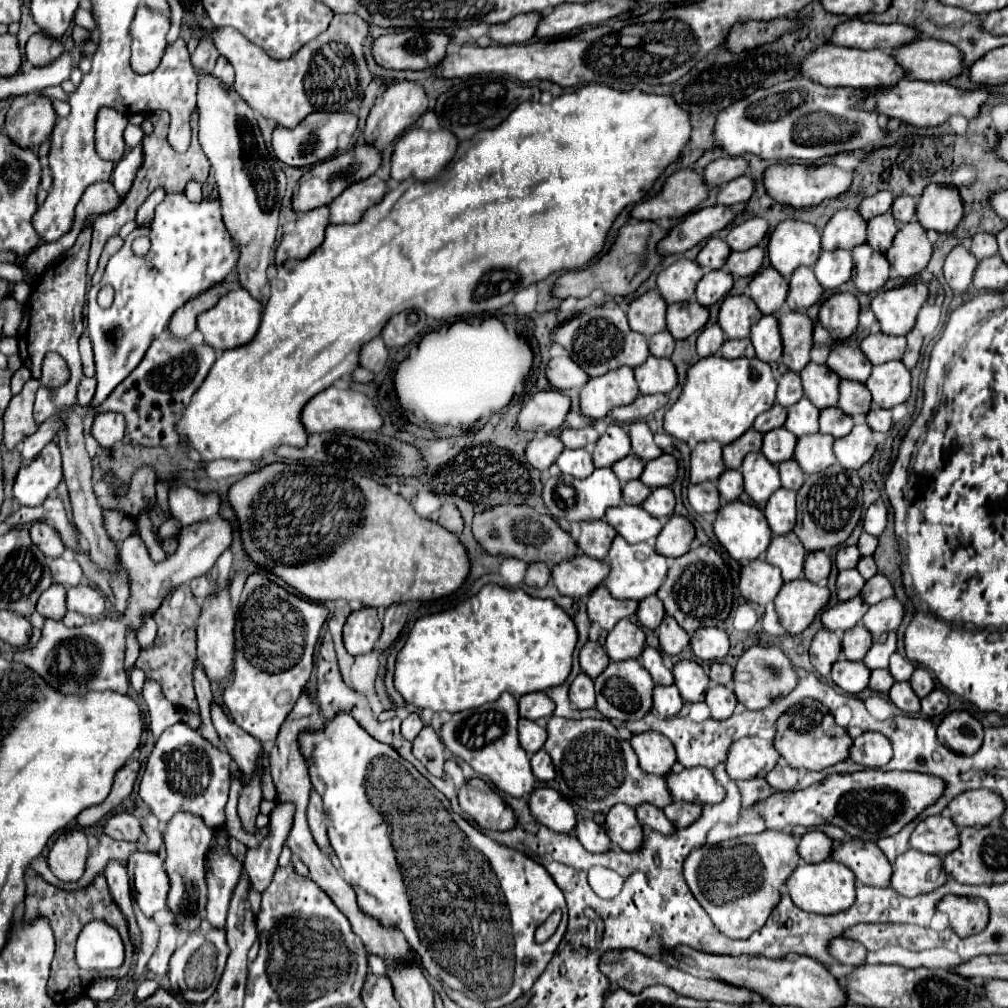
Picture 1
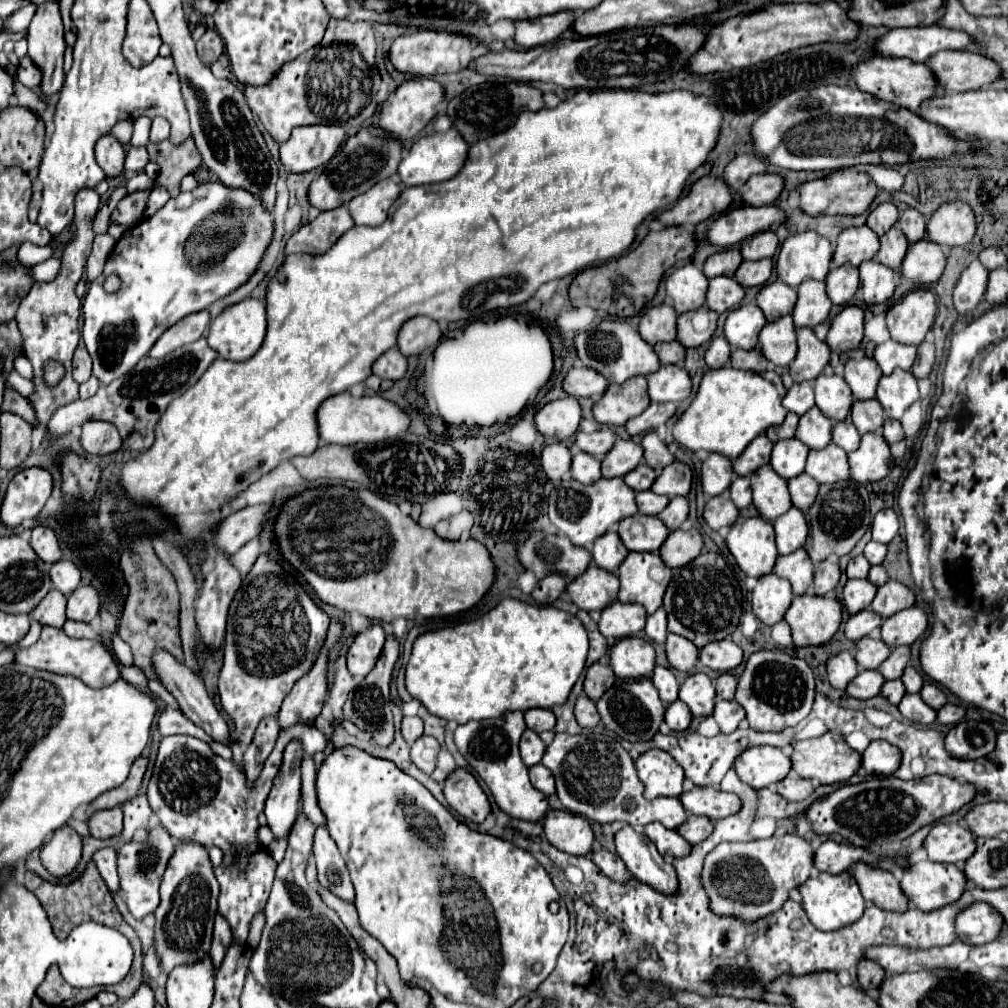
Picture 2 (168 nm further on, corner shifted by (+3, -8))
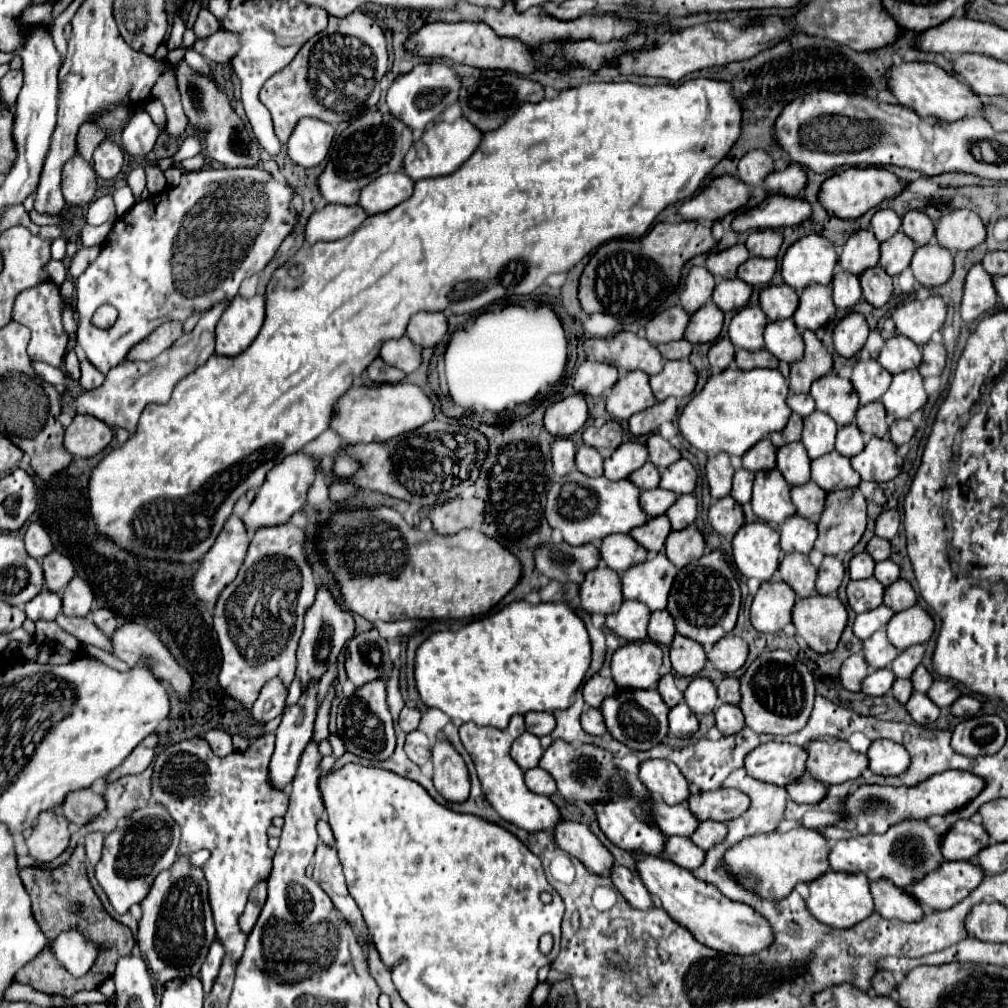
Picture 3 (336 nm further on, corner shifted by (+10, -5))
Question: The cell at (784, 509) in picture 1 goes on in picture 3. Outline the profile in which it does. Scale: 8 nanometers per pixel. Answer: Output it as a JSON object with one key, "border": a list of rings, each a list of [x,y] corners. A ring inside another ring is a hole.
{"border":[[[791,516],[781,526],[781,548],[783,552],[801,552],[809,554],[817,540],[817,522],[803,518],[803,516]]]}

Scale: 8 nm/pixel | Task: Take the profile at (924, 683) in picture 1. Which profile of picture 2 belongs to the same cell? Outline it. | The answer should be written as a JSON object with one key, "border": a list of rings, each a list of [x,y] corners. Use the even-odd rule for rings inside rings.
{"border":[[[924,683],[922,691],[920,691],[920,697],[932,709],[938,709],[938,707],[942,707],[946,703],[946,695],[932,683]]]}

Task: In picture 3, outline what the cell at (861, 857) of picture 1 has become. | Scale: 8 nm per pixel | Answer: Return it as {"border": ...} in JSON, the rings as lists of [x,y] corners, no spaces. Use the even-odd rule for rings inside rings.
{"border":[[[879,880],[871,884],[875,908],[881,916],[901,920],[901,922],[919,922],[925,912],[923,906],[913,900],[913,896],[905,888],[897,888],[887,880]]]}

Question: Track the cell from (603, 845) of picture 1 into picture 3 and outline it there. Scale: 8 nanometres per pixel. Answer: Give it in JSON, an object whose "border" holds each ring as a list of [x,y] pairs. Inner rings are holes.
{"border":[[[615,866],[613,872],[611,872],[611,880],[619,888],[619,892],[623,894],[623,898],[633,908],[637,908],[637,910],[649,910],[649,908],[653,908],[655,902],[653,902],[649,890],[641,882],[641,878],[637,874],[633,874],[631,870],[627,870],[625,866]]]}

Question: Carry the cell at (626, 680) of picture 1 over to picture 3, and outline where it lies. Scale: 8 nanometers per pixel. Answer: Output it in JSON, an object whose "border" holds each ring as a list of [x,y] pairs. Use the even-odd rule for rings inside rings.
{"border":[[[655,688],[641,690],[641,692],[619,690],[617,696],[611,696],[609,700],[605,700],[605,704],[601,706],[601,712],[605,716],[609,734],[633,750],[651,750],[653,746],[661,744],[669,732],[669,720],[667,720],[669,708]]]}

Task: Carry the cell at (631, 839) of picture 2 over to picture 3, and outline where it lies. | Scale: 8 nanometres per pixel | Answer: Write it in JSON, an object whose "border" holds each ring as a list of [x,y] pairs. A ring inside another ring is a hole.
{"border":[[[633,854],[637,860],[637,872],[647,884],[649,892],[659,900],[661,908],[683,928],[687,928],[701,944],[723,954],[759,954],[773,944],[773,928],[765,916],[753,910],[749,904],[733,902],[725,898],[717,886],[695,878],[689,870],[653,856]]]}

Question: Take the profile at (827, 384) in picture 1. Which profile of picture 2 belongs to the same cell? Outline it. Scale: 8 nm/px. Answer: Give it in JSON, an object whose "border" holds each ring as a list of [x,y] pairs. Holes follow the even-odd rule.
{"border":[[[820,375],[814,381],[816,407],[830,419],[840,421],[848,417],[852,407],[852,393],[840,375]]]}

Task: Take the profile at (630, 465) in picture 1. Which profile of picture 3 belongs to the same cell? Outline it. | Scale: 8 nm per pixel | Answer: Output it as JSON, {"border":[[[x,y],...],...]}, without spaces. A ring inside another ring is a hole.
{"border":[[[645,462],[637,472],[633,472],[633,476],[629,476],[631,482],[635,482],[641,490],[651,490],[659,486],[661,480],[661,472],[655,468],[655,464]]]}

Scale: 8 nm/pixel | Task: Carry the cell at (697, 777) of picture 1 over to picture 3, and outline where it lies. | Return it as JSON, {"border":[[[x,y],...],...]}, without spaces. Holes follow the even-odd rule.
{"border":[[[719,788],[689,798],[689,810],[697,816],[699,822],[705,820],[727,822],[739,818],[749,808],[749,804],[751,804],[749,796],[735,788]]]}

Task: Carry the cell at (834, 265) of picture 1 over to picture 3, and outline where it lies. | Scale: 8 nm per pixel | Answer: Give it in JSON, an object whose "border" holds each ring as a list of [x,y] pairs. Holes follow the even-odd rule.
{"border":[[[837,272],[833,278],[833,302],[841,310],[851,310],[863,296],[861,284],[857,276],[849,276],[849,272]]]}

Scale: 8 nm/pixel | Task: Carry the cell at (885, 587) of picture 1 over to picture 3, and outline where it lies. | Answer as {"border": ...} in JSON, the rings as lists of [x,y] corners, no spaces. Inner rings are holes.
{"border":[[[897,580],[897,582],[893,582],[891,586],[885,588],[883,604],[893,608],[895,612],[907,610],[909,606],[915,606],[915,602],[917,602],[915,590],[911,588],[911,584],[907,580]]]}

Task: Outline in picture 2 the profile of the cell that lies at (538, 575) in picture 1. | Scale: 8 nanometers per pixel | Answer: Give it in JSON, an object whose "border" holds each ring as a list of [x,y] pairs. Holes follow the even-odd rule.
{"border":[[[548,575],[538,581],[538,585],[532,591],[532,599],[538,603],[552,603],[558,599],[558,595],[564,591],[566,579],[560,575]]]}

